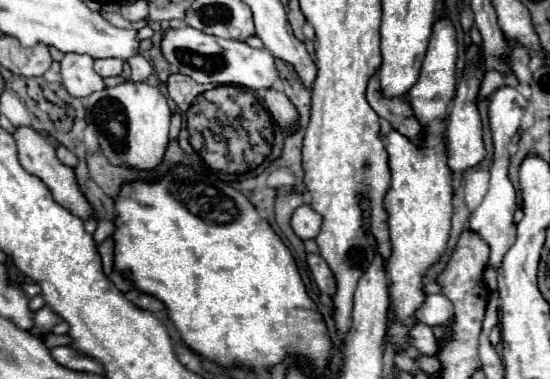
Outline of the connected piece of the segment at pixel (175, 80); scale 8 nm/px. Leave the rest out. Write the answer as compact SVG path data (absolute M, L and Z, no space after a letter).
M179 73L171 75L169 81L167 81L169 95L171 95L171 99L177 103L181 115L187 113L191 101L193 101L197 95L201 95L203 91L213 89L213 87L215 87L215 85L211 85L211 83L209 83L209 85L201 85L201 83L193 81L191 77L185 77L185 75L179 75Z

